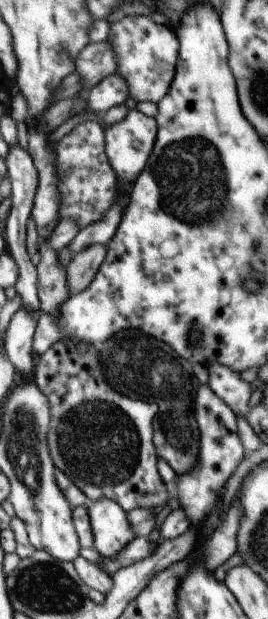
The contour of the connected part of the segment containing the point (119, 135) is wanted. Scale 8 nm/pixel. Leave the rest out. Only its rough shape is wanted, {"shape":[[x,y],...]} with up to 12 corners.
{"shape":[[137,109],[108,127],[118,188],[148,167],[158,121]]}

